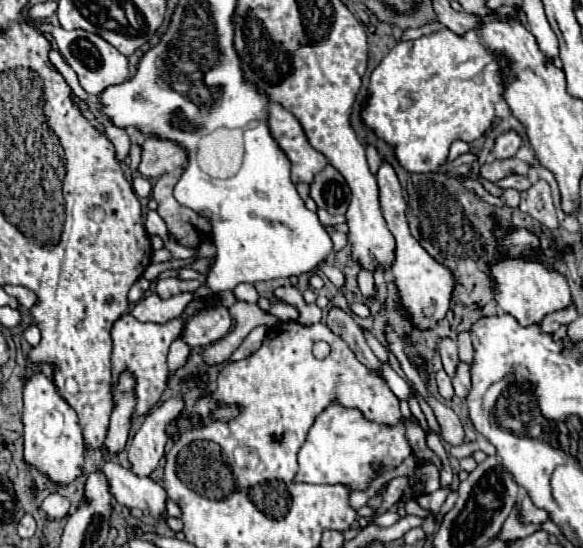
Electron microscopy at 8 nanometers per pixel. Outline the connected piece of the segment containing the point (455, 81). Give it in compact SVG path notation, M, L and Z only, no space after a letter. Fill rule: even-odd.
M443 28L417 40L399 42L373 70L371 96L361 118L379 138L395 146L405 170L437 172L447 160L451 142L473 142L491 128L495 104L505 92L499 78L507 66L507 58L487 50L475 30L457 36Z

